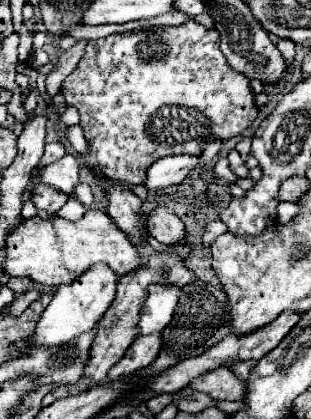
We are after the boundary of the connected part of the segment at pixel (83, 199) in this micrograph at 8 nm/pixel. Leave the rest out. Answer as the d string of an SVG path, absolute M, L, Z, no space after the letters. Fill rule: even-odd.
M85 183L76 186L75 194L77 196L78 201L84 205L89 206L94 201L94 195L92 193L92 190L89 185Z

